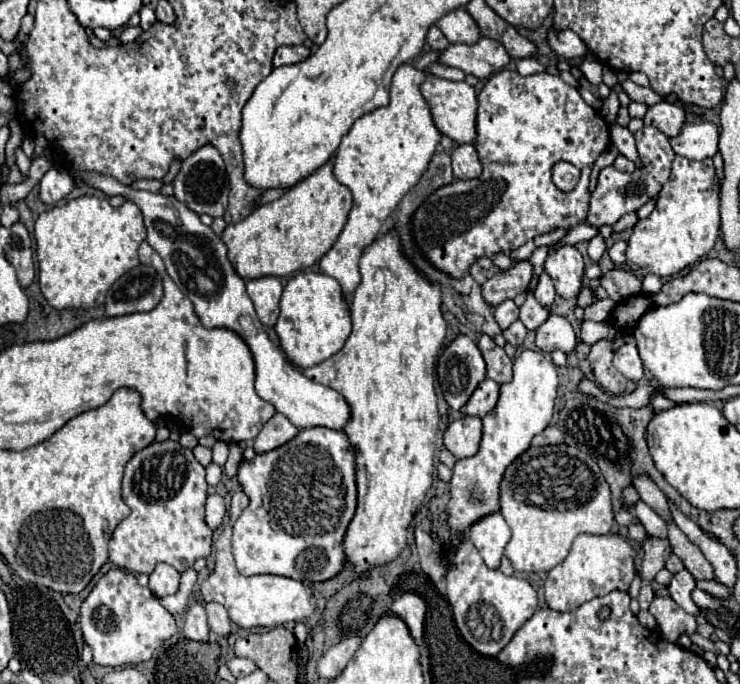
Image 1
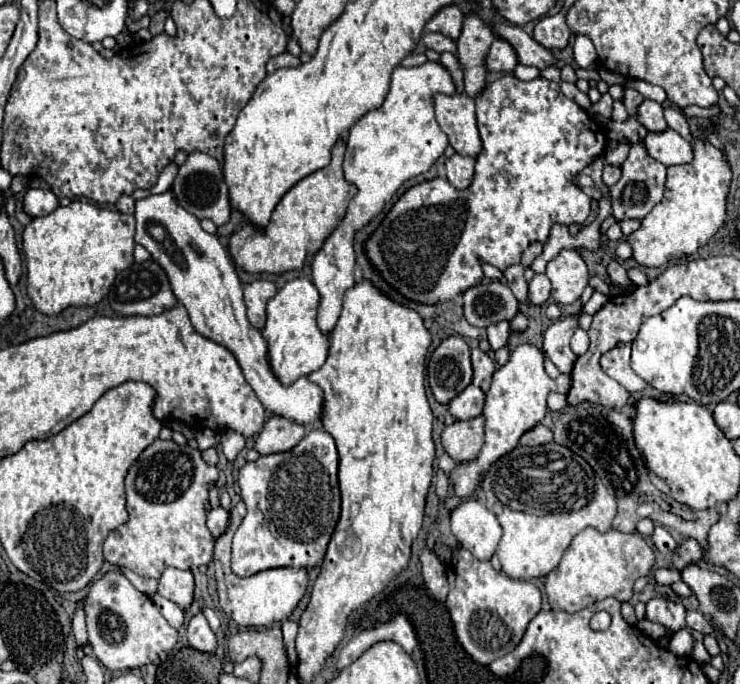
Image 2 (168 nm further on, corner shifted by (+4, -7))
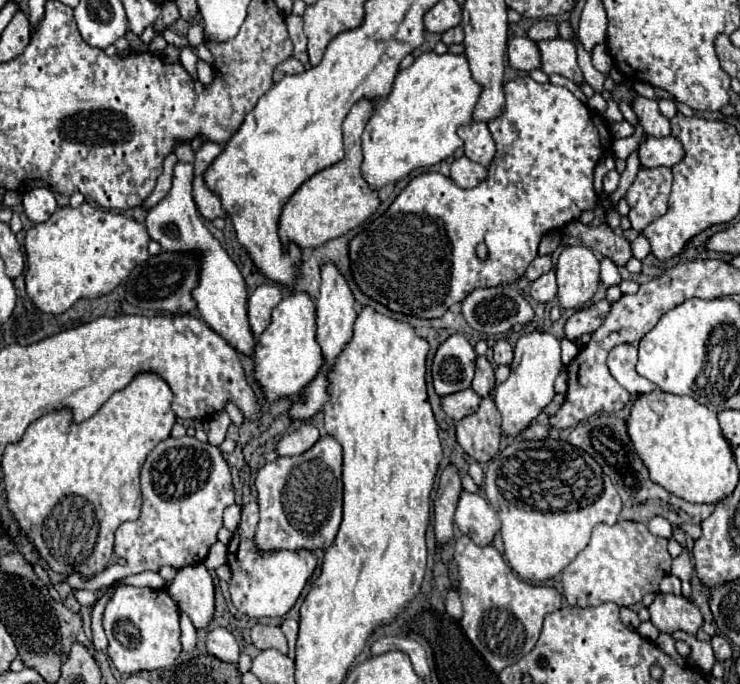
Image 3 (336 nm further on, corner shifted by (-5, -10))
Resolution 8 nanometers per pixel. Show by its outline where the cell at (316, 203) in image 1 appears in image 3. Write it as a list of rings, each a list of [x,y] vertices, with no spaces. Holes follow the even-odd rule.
[[[361,99],[345,117],[343,121],[343,141],[345,141],[345,157],[315,173],[309,181],[305,181],[287,201],[283,207],[283,213],[279,217],[279,237],[285,245],[285,249],[295,243],[299,249],[317,249],[323,243],[345,235],[353,227],[361,225],[377,207],[379,199],[377,193],[367,187],[367,183],[361,177],[359,165],[361,165],[361,133],[367,123],[367,119],[373,113],[373,103],[369,99]]]

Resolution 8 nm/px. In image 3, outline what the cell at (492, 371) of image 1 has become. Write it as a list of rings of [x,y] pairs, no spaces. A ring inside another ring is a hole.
[[[477,357],[477,369],[471,389],[481,397],[491,395],[491,391],[495,389],[495,367],[487,361],[487,357]]]

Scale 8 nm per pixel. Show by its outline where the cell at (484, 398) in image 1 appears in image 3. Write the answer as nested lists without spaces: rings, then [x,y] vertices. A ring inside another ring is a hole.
[[[473,389],[443,397],[443,409],[455,421],[461,421],[461,419],[473,415],[479,409],[479,403],[481,403],[481,395],[477,395]]]

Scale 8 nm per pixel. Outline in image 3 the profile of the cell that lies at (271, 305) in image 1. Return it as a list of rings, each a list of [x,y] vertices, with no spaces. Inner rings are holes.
[[[265,283],[255,289],[255,293],[249,297],[249,323],[251,331],[259,337],[271,323],[271,311],[273,307],[283,299],[283,291],[277,283]]]

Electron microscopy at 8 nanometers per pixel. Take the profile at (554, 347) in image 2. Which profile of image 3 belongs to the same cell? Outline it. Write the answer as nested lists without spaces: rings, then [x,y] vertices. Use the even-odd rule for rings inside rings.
[[[601,299],[601,301],[593,303],[591,307],[573,313],[571,319],[565,323],[565,337],[567,337],[569,341],[577,343],[577,339],[579,339],[581,335],[595,331],[595,329],[603,323],[609,307],[611,307],[611,305],[609,305],[605,299]]]

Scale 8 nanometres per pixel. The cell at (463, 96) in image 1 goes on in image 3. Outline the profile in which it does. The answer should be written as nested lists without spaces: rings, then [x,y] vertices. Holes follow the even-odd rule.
[[[471,121],[467,125],[461,125],[457,129],[457,133],[465,143],[463,145],[465,155],[471,161],[477,161],[487,167],[491,163],[491,159],[495,157],[495,143],[493,143],[493,137],[487,129],[487,123],[485,121]]]

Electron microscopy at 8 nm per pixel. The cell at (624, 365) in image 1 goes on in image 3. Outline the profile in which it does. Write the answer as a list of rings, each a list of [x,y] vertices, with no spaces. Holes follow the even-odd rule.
[[[619,345],[619,347],[609,351],[607,367],[609,367],[611,375],[619,381],[619,385],[623,385],[633,395],[651,393],[655,389],[655,385],[649,379],[641,377],[635,371],[635,365],[637,365],[635,345]]]

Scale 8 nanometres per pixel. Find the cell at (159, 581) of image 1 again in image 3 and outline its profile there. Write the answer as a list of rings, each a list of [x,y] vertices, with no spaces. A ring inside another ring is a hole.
[[[203,563],[177,569],[169,585],[169,595],[197,629],[209,625],[215,609],[215,591],[213,577]]]

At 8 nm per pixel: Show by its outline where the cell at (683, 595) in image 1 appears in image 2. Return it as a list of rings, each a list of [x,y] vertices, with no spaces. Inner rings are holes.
[[[690,610],[690,612],[688,612],[686,622],[688,622],[690,628],[694,628],[694,630],[698,630],[698,632],[702,632],[702,634],[712,634],[712,632],[714,632],[714,628],[710,626],[710,622],[708,622],[700,612],[696,612],[696,610]]]

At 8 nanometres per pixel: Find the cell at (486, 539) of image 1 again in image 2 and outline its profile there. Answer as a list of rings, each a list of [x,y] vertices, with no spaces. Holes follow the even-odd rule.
[[[462,500],[450,514],[450,526],[460,546],[470,550],[478,560],[488,560],[502,538],[496,516],[478,500]]]

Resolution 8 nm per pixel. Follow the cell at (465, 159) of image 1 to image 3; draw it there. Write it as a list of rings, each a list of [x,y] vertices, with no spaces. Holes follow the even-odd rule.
[[[467,157],[455,159],[451,165],[451,179],[461,189],[473,189],[487,177],[487,169]]]

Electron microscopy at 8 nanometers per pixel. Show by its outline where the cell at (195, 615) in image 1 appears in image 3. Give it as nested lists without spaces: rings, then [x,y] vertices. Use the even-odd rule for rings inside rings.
[[[217,627],[209,631],[205,645],[207,645],[207,651],[221,661],[237,663],[239,659],[239,643],[231,635],[231,631],[227,631],[225,627]]]

